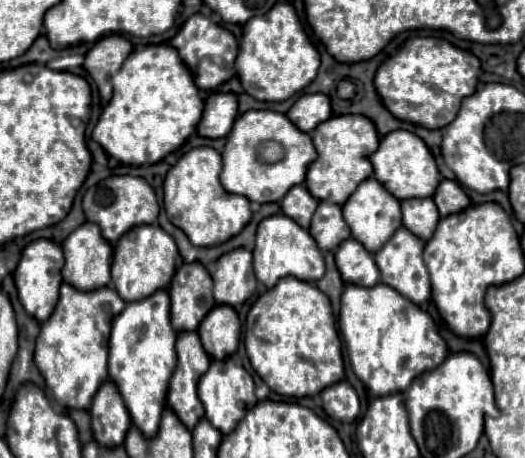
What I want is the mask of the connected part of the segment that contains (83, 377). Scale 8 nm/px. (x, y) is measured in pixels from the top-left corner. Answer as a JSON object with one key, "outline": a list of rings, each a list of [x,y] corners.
{"outline":[[[62,283],[60,301],[50,319],[42,323],[34,351],[34,361],[52,397],[62,407],[88,409],[96,389],[108,379],[108,329],[112,329],[112,317],[124,305],[112,287],[82,291],[70,283]]]}

